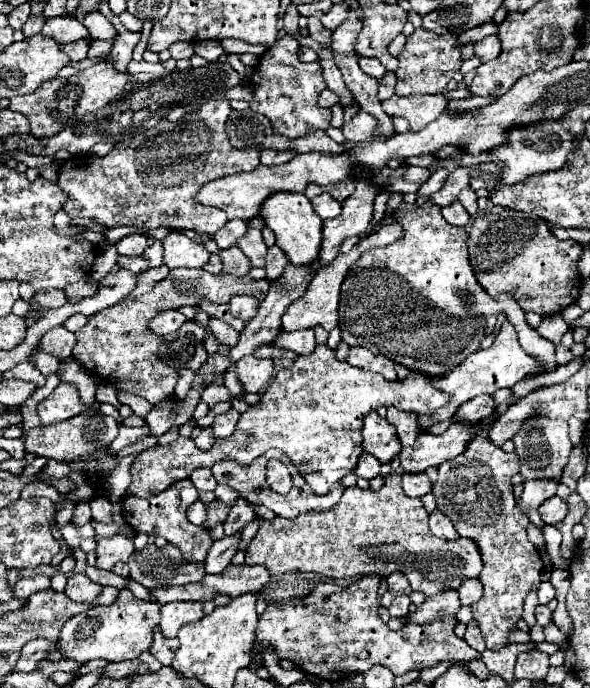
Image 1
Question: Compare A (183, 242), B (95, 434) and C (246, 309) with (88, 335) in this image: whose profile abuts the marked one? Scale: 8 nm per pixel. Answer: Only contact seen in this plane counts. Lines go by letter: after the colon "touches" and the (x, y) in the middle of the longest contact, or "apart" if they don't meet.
A: touches (186, 268)
B: apart
C: touches (244, 295)

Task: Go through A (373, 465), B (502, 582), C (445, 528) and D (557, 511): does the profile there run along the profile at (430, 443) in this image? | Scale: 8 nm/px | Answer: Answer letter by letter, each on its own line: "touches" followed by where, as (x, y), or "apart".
A: apart
B: touches (465, 448)
C: apart
D: apart

